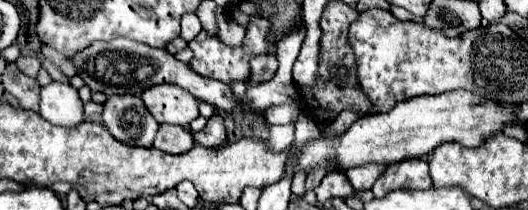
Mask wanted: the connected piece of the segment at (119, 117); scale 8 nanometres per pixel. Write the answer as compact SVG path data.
M113 95L103 105L103 125L109 133L127 145L153 147L159 129L153 115L137 95Z

